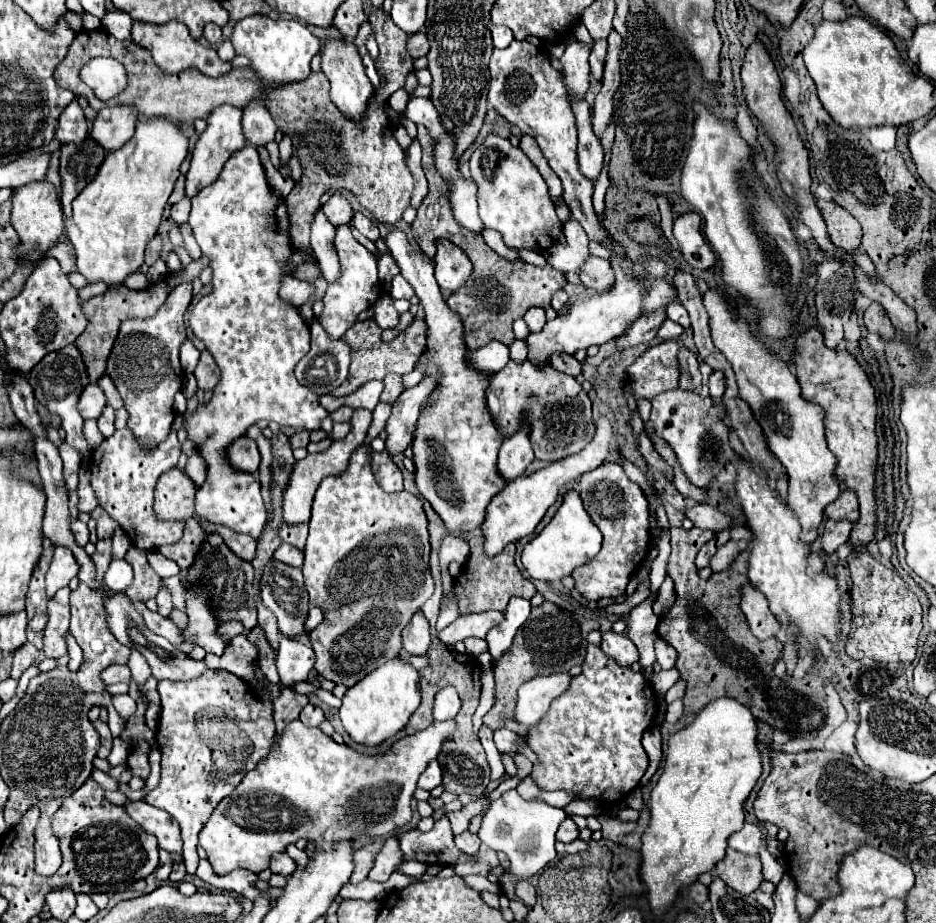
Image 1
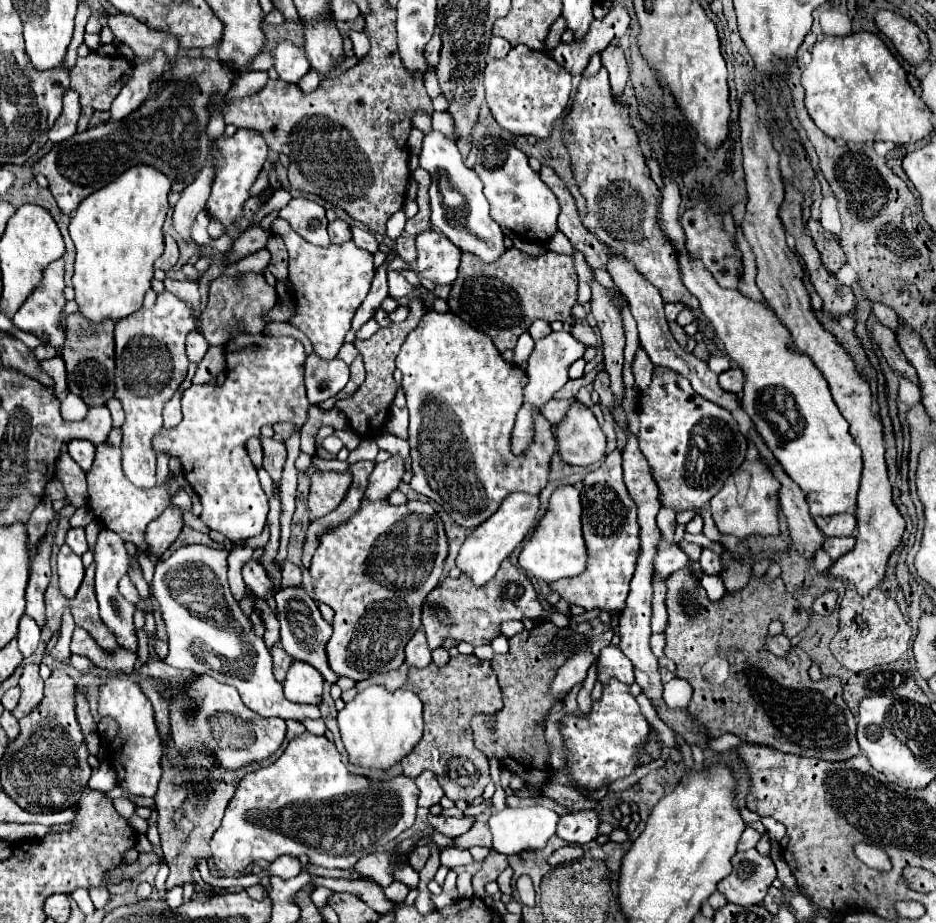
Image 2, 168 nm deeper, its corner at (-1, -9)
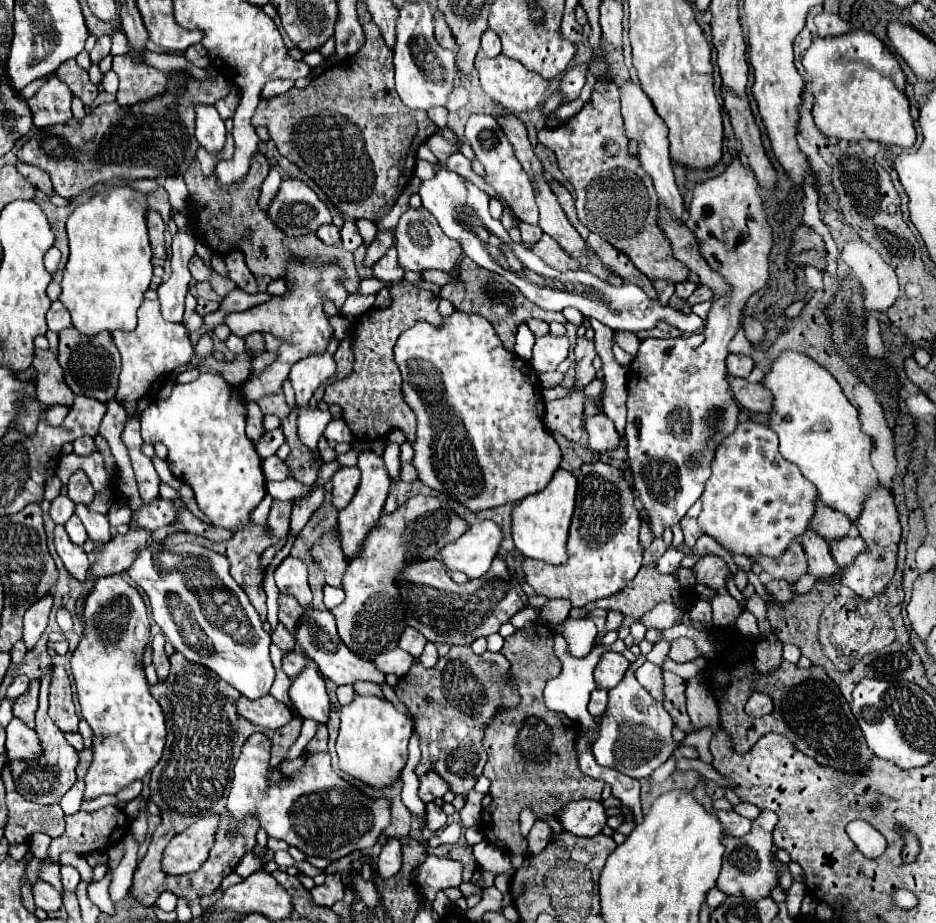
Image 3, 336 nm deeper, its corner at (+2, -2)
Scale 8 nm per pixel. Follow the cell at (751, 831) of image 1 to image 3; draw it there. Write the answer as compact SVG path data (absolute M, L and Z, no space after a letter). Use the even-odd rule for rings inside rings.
M718 812L718 818L720 822L724 824L724 828L728 830L730 836L736 836L736 838L742 838L750 832L752 828L752 820L736 814L736 812Z

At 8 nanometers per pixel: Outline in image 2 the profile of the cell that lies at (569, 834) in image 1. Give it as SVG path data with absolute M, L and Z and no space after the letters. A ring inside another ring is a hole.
M577 811L577 813L565 813L559 819L557 835L571 843L571 845L585 845L599 837L599 813L597 811Z

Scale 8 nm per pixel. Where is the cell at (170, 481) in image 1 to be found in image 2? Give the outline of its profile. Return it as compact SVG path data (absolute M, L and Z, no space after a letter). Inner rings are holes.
M167 507L159 519L155 519L155 521L151 521L151 525L147 525L147 531L145 531L147 555L153 561L159 561L163 551L169 549L169 545L177 539L181 529L183 529L181 509Z

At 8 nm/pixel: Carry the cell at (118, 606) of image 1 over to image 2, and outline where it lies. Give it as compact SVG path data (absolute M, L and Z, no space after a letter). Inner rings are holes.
M101 527L97 541L95 541L93 555L95 555L95 593L97 593L97 601L99 601L99 609L101 609L101 619L117 635L119 643L127 651L137 651L137 637L135 637L135 627L133 627L135 607L131 603L127 603L117 591L117 583L127 573L127 565L129 565L129 555L125 551L123 539L119 539L115 533L111 533L111 529Z

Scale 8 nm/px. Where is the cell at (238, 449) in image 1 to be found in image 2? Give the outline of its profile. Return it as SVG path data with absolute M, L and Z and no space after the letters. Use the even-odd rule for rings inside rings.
M259 437L247 441L247 451L249 451L249 457L251 457L253 465L259 469L259 467L261 467L261 459L263 459L263 447L261 447Z

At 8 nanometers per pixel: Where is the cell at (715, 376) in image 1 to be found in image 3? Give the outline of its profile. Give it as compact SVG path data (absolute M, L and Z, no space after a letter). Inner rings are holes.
M730 354L726 358L726 368L728 368L728 374L730 376L738 376L738 378L748 378L748 374L752 372L752 358L750 356L736 356L736 354Z

